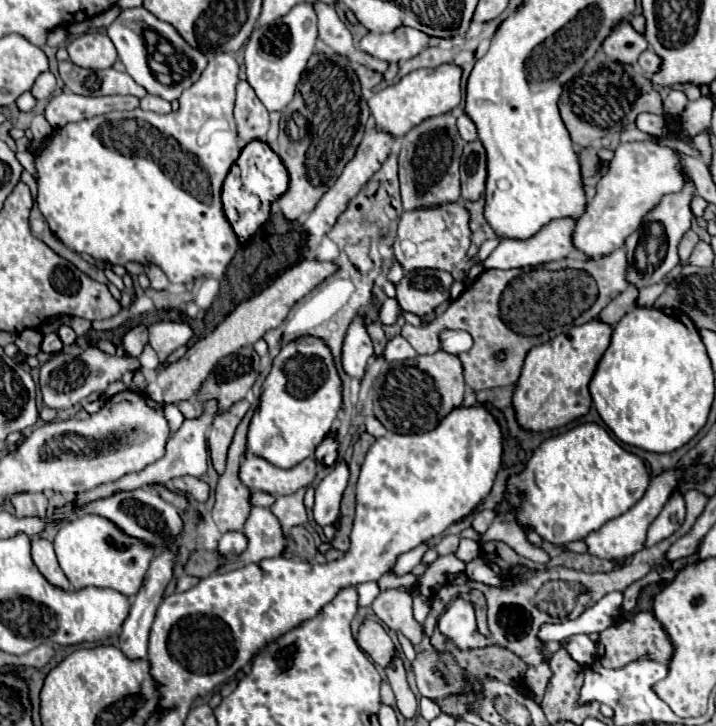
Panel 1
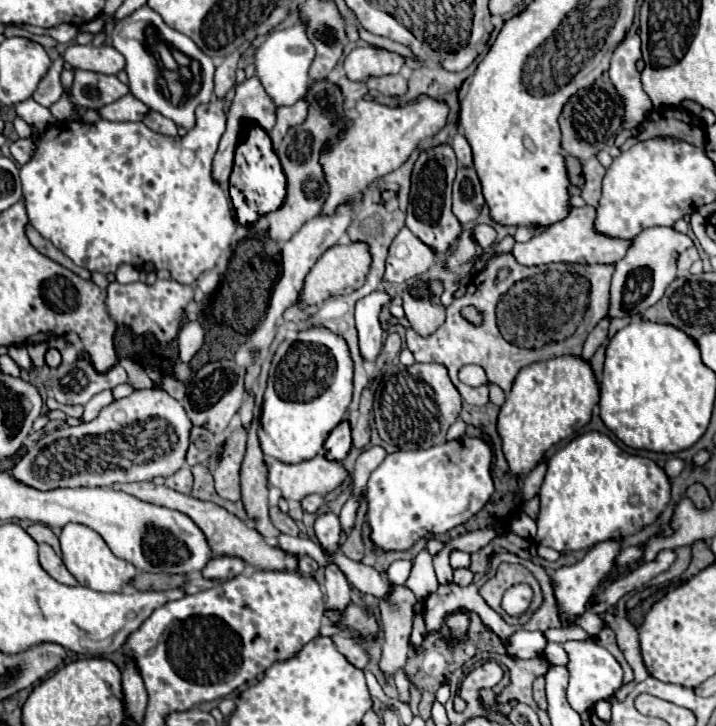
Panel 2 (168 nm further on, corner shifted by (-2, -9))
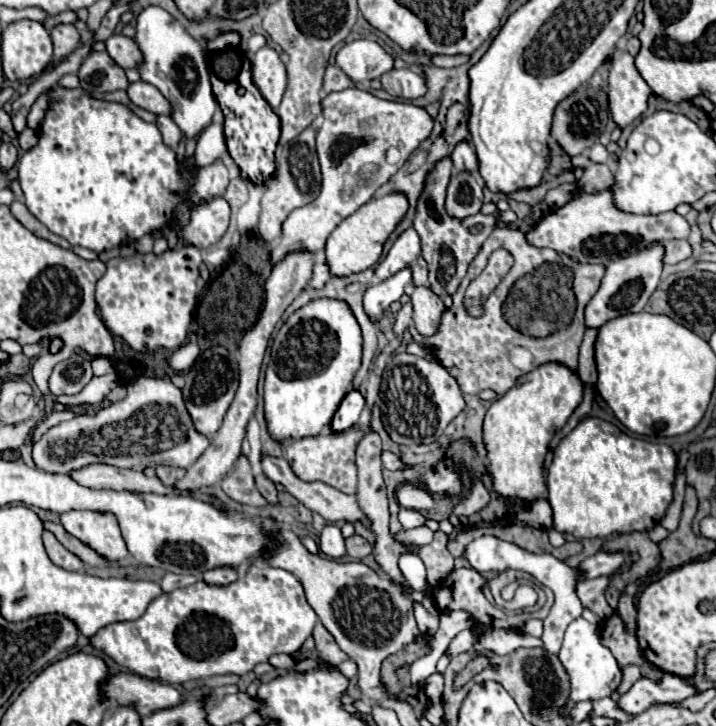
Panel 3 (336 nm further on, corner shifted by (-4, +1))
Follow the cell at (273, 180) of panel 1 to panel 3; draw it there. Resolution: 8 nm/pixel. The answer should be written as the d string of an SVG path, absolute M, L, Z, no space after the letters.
M248 58L244 64L244 70L240 72L240 76L236 80L224 82L224 84L218 84L218 80L220 78L214 74L214 84L216 84L214 94L224 112L224 136L226 136L228 152L230 152L232 160L236 162L236 166L240 168L242 178L246 178L254 184L264 184L276 172L274 150L276 150L278 136L280 136L280 120L272 112L268 102L262 98L258 88L254 86L252 76L250 76Z

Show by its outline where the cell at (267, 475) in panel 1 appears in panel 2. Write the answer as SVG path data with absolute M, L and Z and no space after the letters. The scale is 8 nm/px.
M324 454L296 464L280 460L268 460L266 464L268 484L280 488L286 500L302 500L308 494L326 496L348 478L344 464L328 460Z

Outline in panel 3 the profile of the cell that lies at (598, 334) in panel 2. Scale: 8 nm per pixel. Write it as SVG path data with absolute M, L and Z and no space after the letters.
M588 328L584 334L584 342L580 346L580 362L578 362L578 372L582 382L596 382L596 360L594 360L594 344L596 344L598 328Z

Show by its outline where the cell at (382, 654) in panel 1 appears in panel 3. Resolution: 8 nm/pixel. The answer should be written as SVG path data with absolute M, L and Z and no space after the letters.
M316 622L314 640L316 640L316 650L322 660L334 662L334 664L342 664L344 660L348 660L348 654L344 654L340 650L340 646L336 646L336 640L332 638L332 634L328 634L328 630L322 626L322 622Z

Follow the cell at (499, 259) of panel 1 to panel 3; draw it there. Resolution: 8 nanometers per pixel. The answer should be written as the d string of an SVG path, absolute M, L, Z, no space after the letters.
M606 190L598 194L578 192L578 196L572 198L566 206L550 212L538 222L538 226L526 232L526 242L536 248L552 248L556 252L564 252L580 262L610 264L612 260L640 252L654 242L688 238L688 234L690 224L684 216L676 212L664 212L658 216L638 216L620 212L612 204L612 192Z

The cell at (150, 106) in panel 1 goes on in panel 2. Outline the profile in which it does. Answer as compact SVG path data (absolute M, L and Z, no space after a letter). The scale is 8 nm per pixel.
M148 112L148 116L142 120L150 130L164 134L164 136L178 136L178 126L172 120L166 120L158 112Z

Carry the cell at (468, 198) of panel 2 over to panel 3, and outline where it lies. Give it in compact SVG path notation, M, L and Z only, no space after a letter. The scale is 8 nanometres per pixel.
M458 172L448 184L446 210L454 218L478 214L482 208L482 186L472 172Z

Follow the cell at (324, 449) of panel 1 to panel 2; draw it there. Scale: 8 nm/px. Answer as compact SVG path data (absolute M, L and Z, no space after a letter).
M344 420L340 422L328 436L328 440L324 442L324 454L328 460L344 460L344 456L348 454L352 446L352 438L350 438L350 424Z

